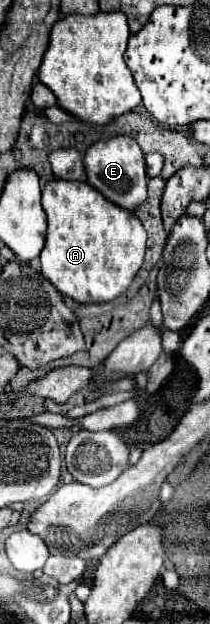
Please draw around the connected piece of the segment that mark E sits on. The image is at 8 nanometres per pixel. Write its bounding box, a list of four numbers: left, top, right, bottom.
[84,137,148,213]

